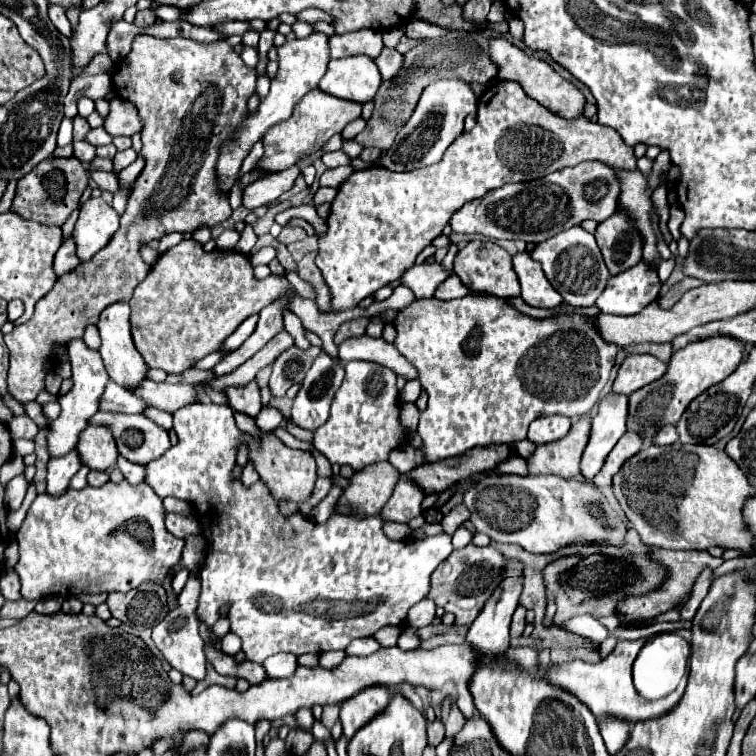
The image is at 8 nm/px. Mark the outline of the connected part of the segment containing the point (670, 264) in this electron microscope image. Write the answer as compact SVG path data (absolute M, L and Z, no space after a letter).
M674 255L668 260L662 260L658 267L658 277L661 283L664 283L671 275L673 269L675 268L677 260Z

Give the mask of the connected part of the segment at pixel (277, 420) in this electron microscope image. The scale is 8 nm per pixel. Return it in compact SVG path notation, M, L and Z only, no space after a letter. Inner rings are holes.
M263 407L261 413L255 417L255 421L257 421L257 425L261 427L261 431L269 433L269 431L273 431L275 427L279 427L279 425L285 421L285 417L283 417L283 413L281 413L279 409L275 409L275 407Z

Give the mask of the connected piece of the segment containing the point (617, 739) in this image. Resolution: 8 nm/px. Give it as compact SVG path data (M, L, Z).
M609 717L603 723L599 723L599 727L601 727L601 735L603 735L607 751L611 755L615 755L625 745L625 741L629 737L629 731L631 731L631 723L623 721L623 719Z

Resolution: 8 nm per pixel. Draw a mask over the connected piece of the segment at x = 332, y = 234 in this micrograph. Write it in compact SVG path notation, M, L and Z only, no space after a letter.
M497 81L489 85L479 97L477 125L469 133L461 133L449 145L437 165L405 173L395 173L385 167L369 167L355 171L339 187L339 193L331 203L331 215L327 219L329 231L325 237L319 237L319 255L315 259L315 265L321 269L323 279L331 291L331 309L347 311L351 307L357 307L359 301L371 297L377 289L399 279L409 267L415 265L417 255L443 233L451 215L467 201L483 197L487 191L497 189L505 183L541 179L547 173L559 171L563 167L573 167L589 159L599 159L619 171L637 169L633 147L625 145L615 129L593 123L583 115L575 119L563 119L557 113L541 107L541 103L537 103L521 89L521 85L517 85L517 81Z

